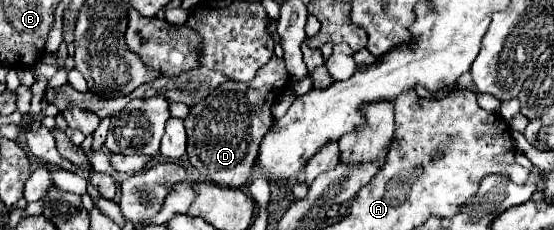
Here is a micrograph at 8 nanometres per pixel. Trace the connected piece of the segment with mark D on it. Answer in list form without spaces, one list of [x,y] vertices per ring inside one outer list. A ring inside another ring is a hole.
[[[271,57],[271,61],[263,65],[251,81],[227,81],[205,101],[191,107],[191,115],[185,119],[187,157],[207,181],[231,185],[233,189],[241,189],[249,183],[255,157],[259,155],[259,141],[273,123],[271,105],[283,93],[283,89],[287,89],[287,81],[289,73],[283,59]]]

